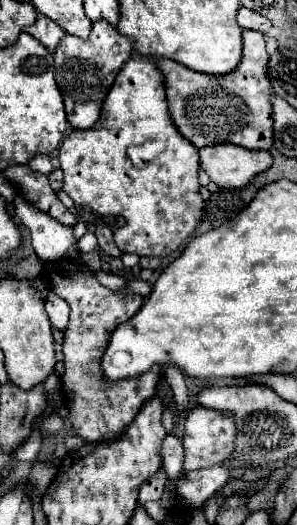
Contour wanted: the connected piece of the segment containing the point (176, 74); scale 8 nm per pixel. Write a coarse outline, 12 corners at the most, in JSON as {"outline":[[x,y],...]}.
{"outline":[[243,31],[227,77],[157,59],[169,113],[195,145],[273,145],[269,53]]}

